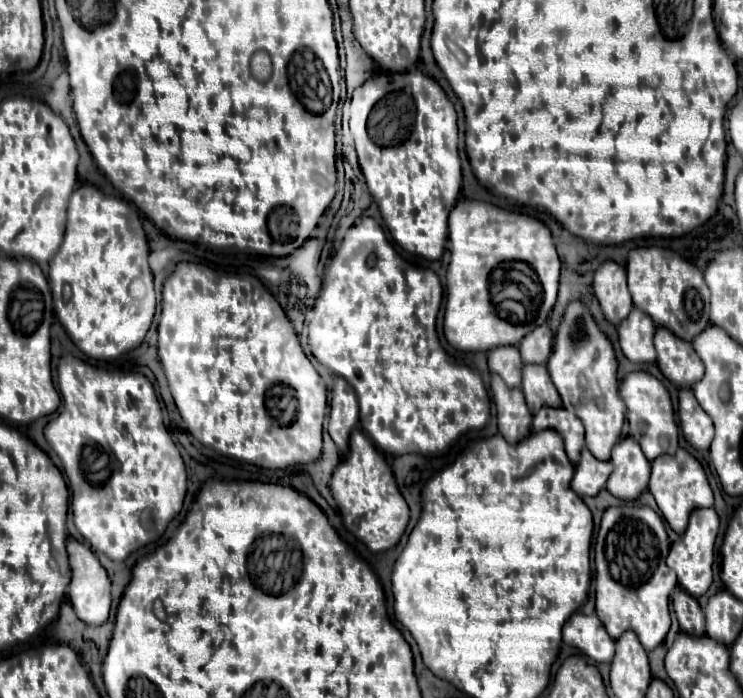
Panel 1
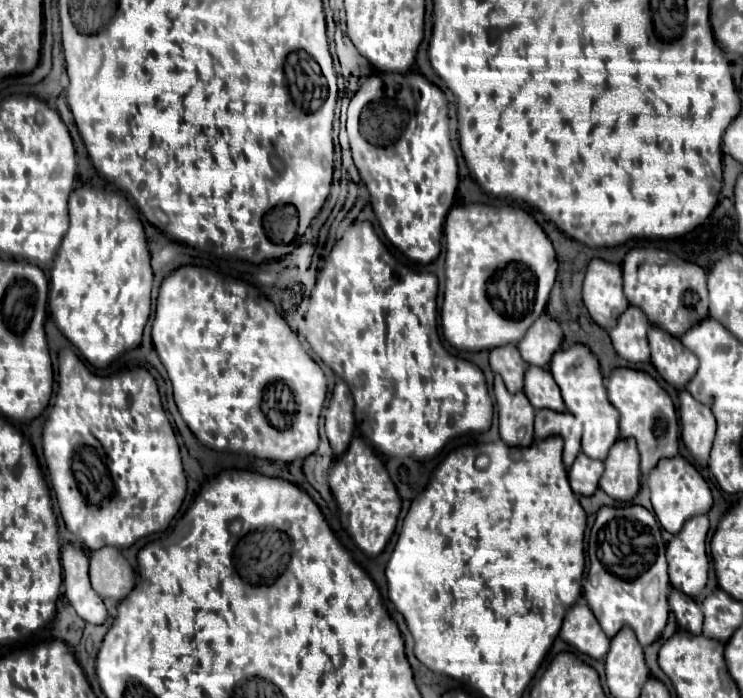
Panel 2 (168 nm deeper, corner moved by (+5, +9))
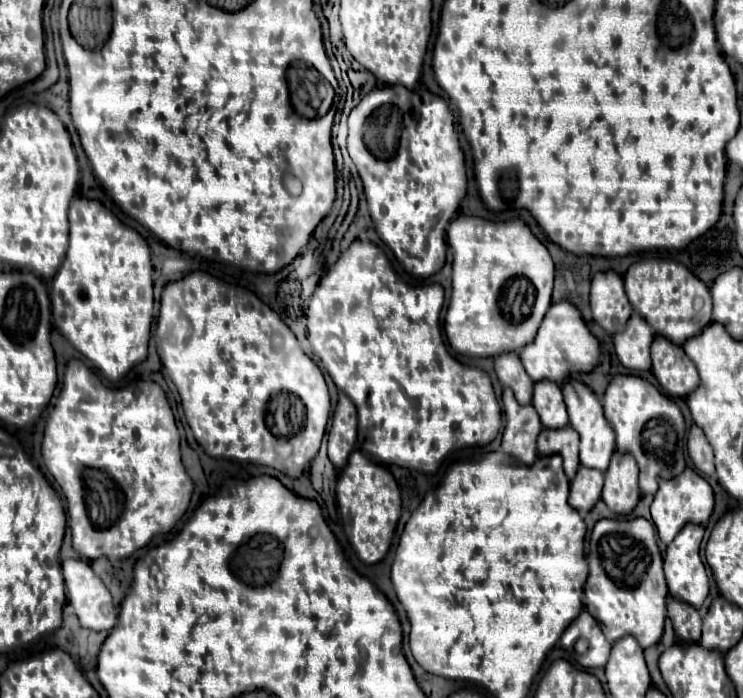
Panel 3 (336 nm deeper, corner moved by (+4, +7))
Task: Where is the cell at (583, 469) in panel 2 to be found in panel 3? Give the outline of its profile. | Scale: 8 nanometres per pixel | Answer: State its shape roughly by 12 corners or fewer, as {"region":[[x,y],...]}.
{"region":[[580,468],[570,484],[570,506],[588,512],[600,500],[604,474]]}

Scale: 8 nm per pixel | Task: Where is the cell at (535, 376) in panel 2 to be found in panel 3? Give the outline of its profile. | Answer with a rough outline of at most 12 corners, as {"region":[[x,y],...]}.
{"region":[[558,384],[534,386],[532,406],[544,428],[568,426]]}

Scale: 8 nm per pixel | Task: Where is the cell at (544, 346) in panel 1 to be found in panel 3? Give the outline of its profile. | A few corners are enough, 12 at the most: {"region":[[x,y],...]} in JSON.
{"region":[[550,306],[520,350],[534,382],[592,372],[600,342],[580,310]]}

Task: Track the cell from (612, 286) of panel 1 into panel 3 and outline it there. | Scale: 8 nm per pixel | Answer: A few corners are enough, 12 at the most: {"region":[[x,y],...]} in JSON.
{"region":[[616,272],[592,278],[590,308],[606,332],[624,330],[632,306]]}

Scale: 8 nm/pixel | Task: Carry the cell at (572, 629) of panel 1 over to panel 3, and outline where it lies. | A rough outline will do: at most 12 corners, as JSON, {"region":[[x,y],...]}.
{"region":[[586,610],[560,644],[584,668],[604,668],[612,648]]}

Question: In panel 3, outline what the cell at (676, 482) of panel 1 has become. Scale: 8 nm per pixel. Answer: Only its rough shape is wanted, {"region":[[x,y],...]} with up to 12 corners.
{"region":[[690,468],[662,482],[650,506],[664,544],[706,524],[710,484]]}

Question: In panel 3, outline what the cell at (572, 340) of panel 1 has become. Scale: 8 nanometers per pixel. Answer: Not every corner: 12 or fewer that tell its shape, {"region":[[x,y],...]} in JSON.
{"region":[[578,380],[562,386],[580,464],[604,472],[614,430],[596,394]]}

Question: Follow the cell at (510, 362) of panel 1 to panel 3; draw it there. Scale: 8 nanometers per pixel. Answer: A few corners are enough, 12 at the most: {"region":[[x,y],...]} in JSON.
{"region":[[516,352],[494,360],[500,384],[520,404],[532,402],[534,382]]}

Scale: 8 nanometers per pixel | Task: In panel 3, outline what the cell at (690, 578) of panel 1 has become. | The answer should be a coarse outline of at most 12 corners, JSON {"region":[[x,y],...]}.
{"region":[[686,524],[664,554],[670,596],[700,608],[704,526]]}

